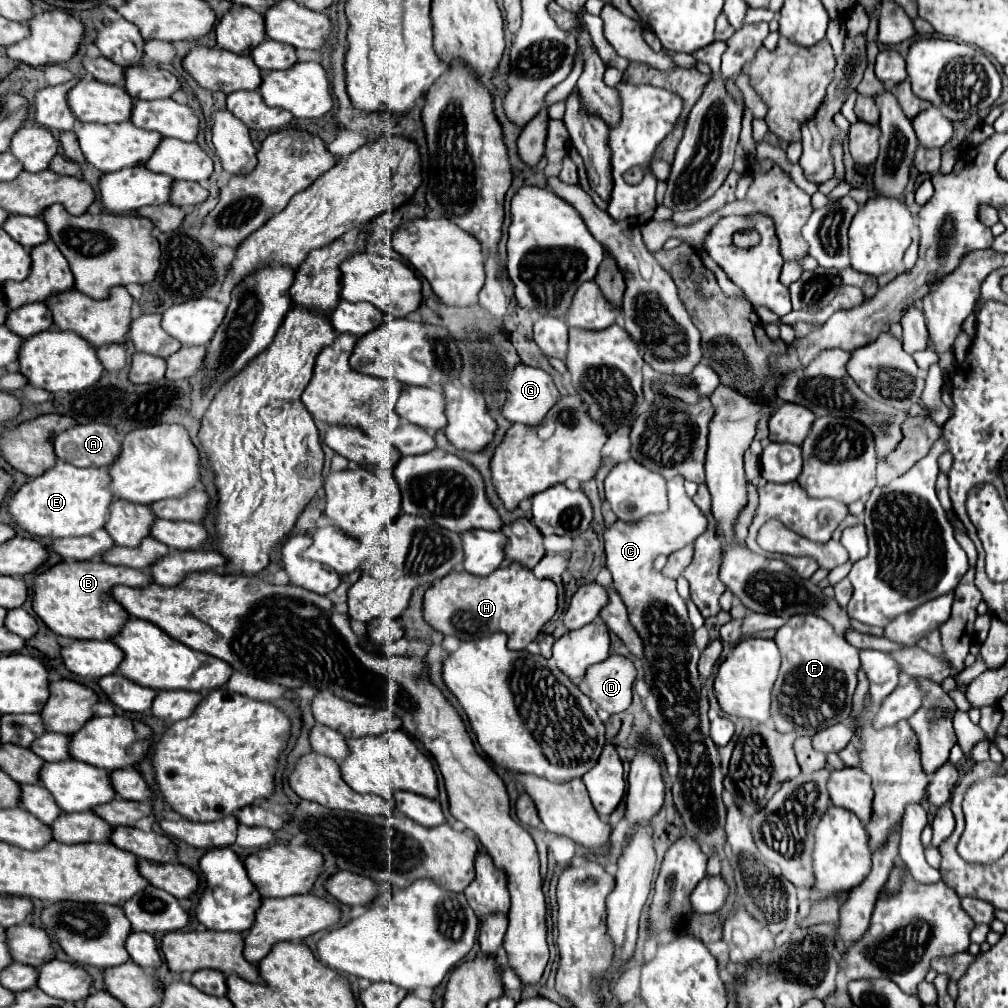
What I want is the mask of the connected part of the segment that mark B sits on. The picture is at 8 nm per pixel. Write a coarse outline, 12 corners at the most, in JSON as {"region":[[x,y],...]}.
{"region":[[102,560],[36,578],[34,612],[58,636],[112,640],[130,614],[118,584],[144,570]]}

